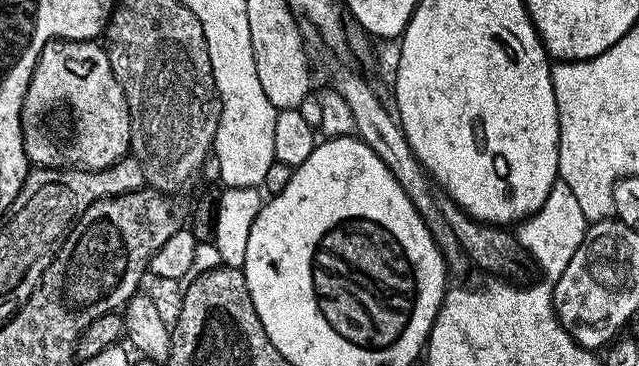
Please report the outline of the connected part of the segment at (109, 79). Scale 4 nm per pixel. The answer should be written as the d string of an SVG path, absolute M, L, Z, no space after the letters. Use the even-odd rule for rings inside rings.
M49 41L34 65L24 103L26 111L20 114L24 152L30 153L29 164L37 168L97 171L129 154L132 130L126 93L122 93L122 85L110 69L107 50L99 42Z

